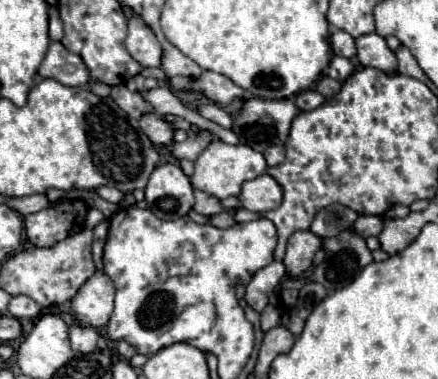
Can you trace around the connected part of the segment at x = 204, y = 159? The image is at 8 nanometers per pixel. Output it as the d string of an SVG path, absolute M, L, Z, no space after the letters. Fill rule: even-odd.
M213 140L201 152L201 156L195 160L195 172L191 176L191 184L197 190L203 190L203 192L223 200L223 198L229 198L229 196L239 196L241 184L245 180L251 180L251 178L265 174L265 170L267 170L267 164L265 164L263 154L249 150L249 146L243 146L243 144L231 146L231 144L225 144L221 140Z

